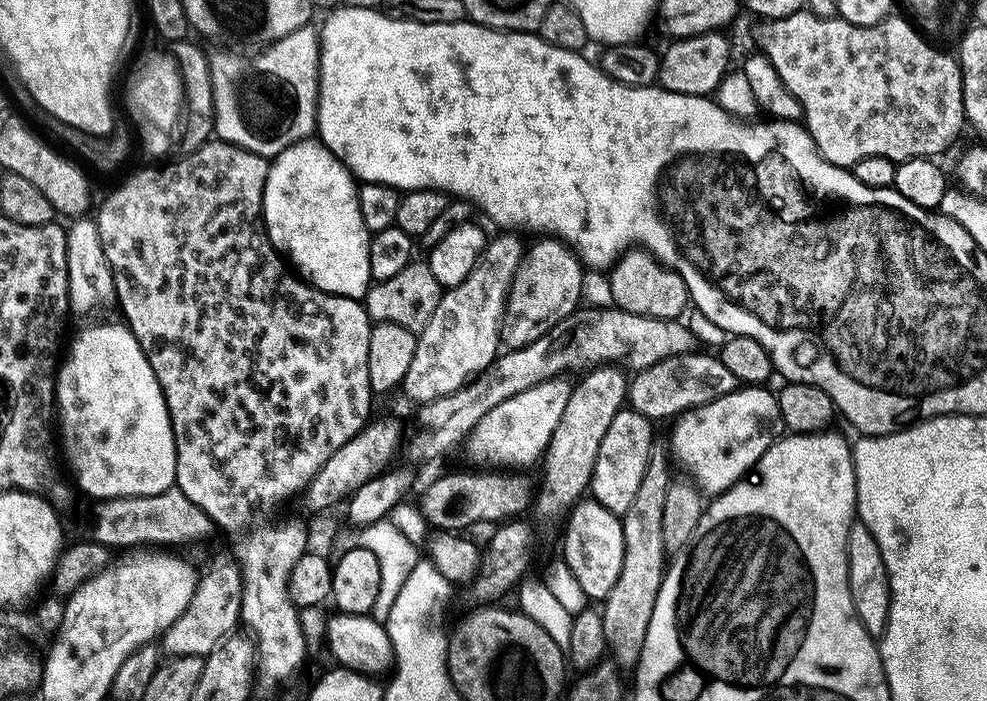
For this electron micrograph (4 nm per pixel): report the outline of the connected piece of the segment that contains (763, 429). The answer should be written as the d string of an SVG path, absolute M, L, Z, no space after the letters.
M744 386L700 407L687 408L673 419L671 455L690 472L703 495L720 495L743 479L781 435L780 407L768 390L764 386Z

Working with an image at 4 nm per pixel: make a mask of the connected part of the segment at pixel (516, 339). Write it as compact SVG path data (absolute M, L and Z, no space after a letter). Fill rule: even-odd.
M540 238L536 245L529 247L508 288L506 307L500 321L500 339L505 349L525 348L542 334L546 334L553 324L562 322L577 311L580 291L584 288L584 272L581 261L574 255L573 249L555 238Z

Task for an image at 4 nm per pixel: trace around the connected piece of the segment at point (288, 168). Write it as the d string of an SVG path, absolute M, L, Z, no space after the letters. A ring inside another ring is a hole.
M319 139L300 140L282 150L269 163L264 187L264 226L277 252L287 257L291 263L293 260L313 288L321 288L335 296L348 296L352 300L363 301L367 296L373 283L368 245L370 233L360 209L358 184L346 165L325 144L321 144Z

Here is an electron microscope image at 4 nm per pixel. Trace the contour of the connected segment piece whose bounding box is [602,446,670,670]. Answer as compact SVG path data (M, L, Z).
M653 447L652 456L648 460L646 474L642 474L642 483L638 485L638 494L634 494L634 502L630 502L627 512L623 513L624 557L618 582L614 582L614 590L610 590L608 599L603 601L604 633L608 643L611 659L621 669L635 669L646 642L646 630L650 626L650 618L654 614L654 606L658 598L660 585L665 583L666 553L662 538L662 514L666 506L666 490L670 483L668 477L669 457L660 449Z

